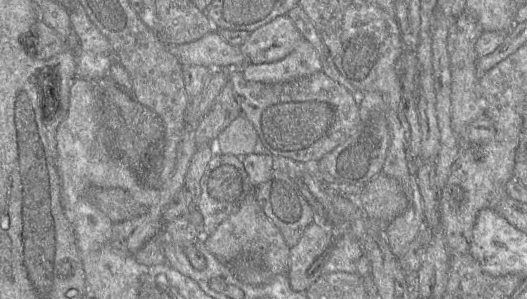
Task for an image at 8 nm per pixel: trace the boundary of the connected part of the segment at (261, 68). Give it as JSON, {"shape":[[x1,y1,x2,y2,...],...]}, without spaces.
{"shape":[[305,38,285,58,271,63,246,64,242,69,247,81,280,83,309,76,321,71,315,48]]}

